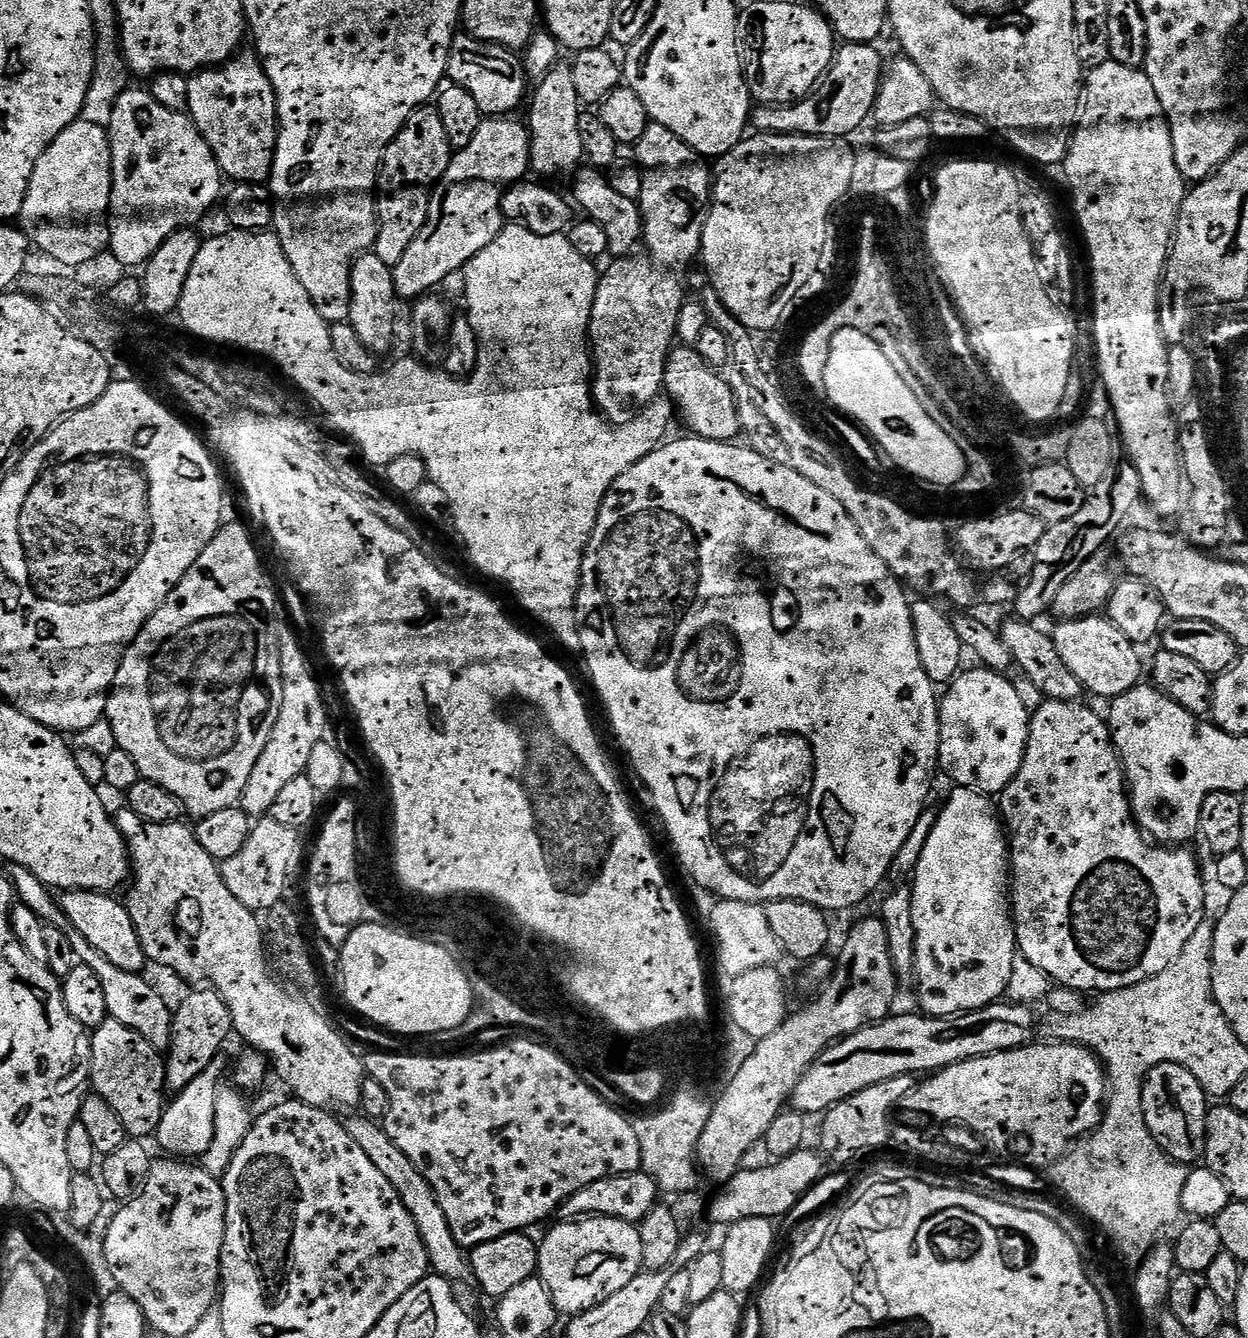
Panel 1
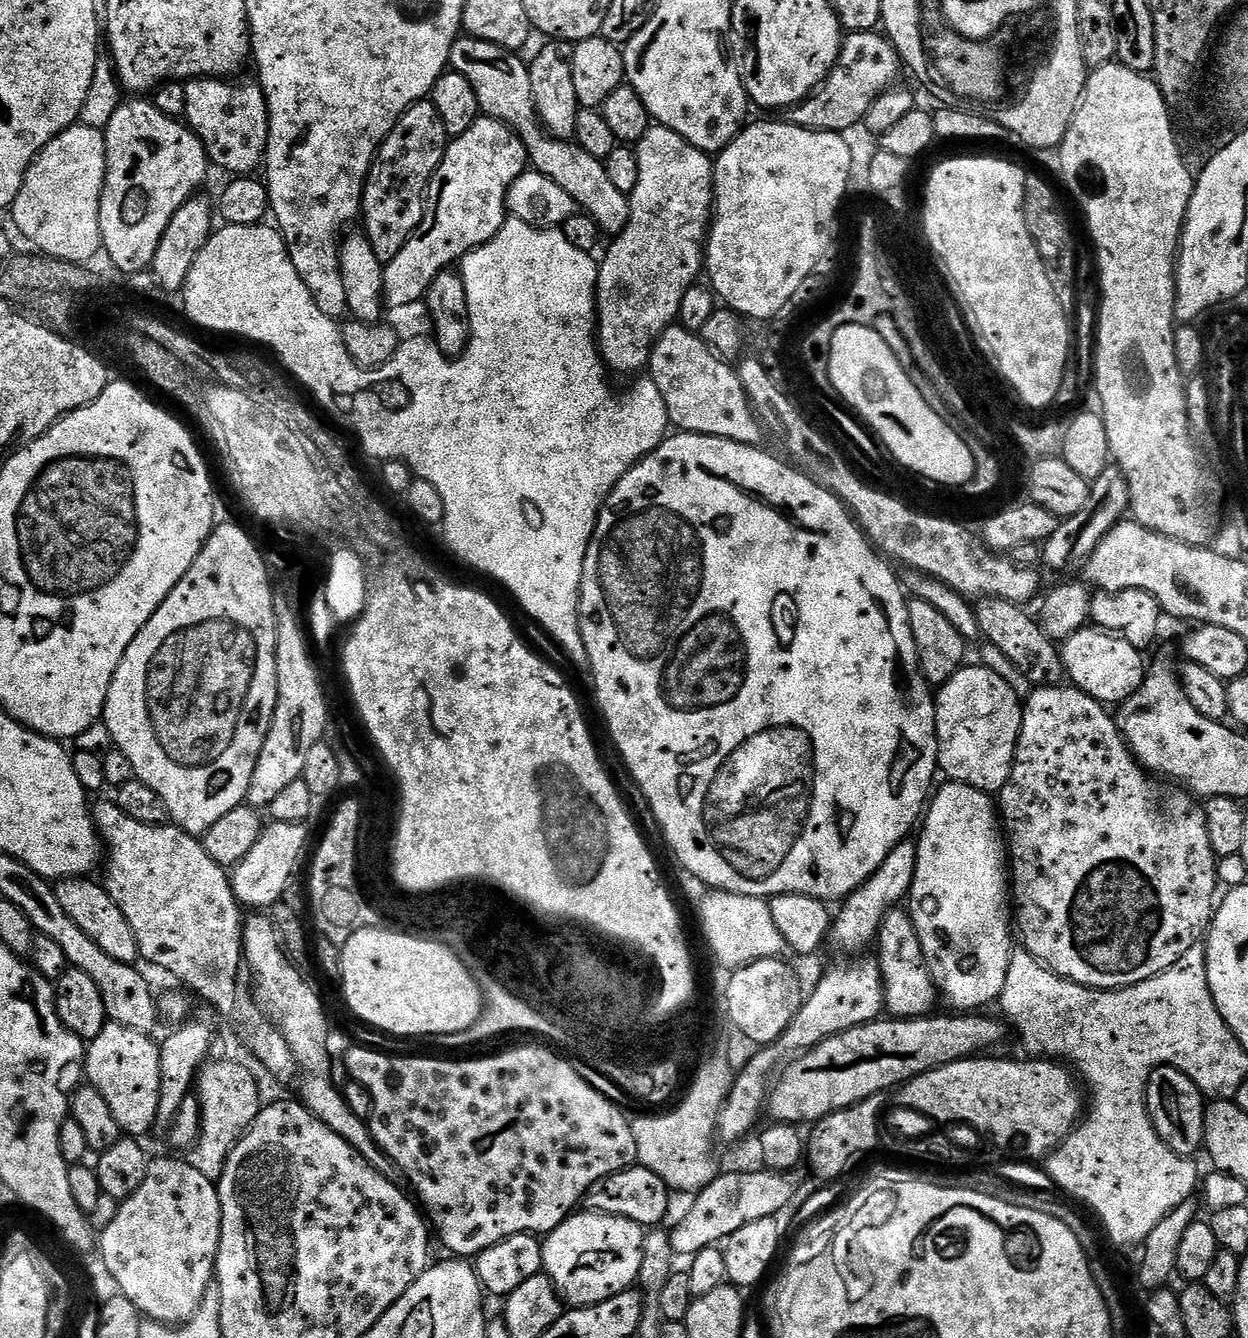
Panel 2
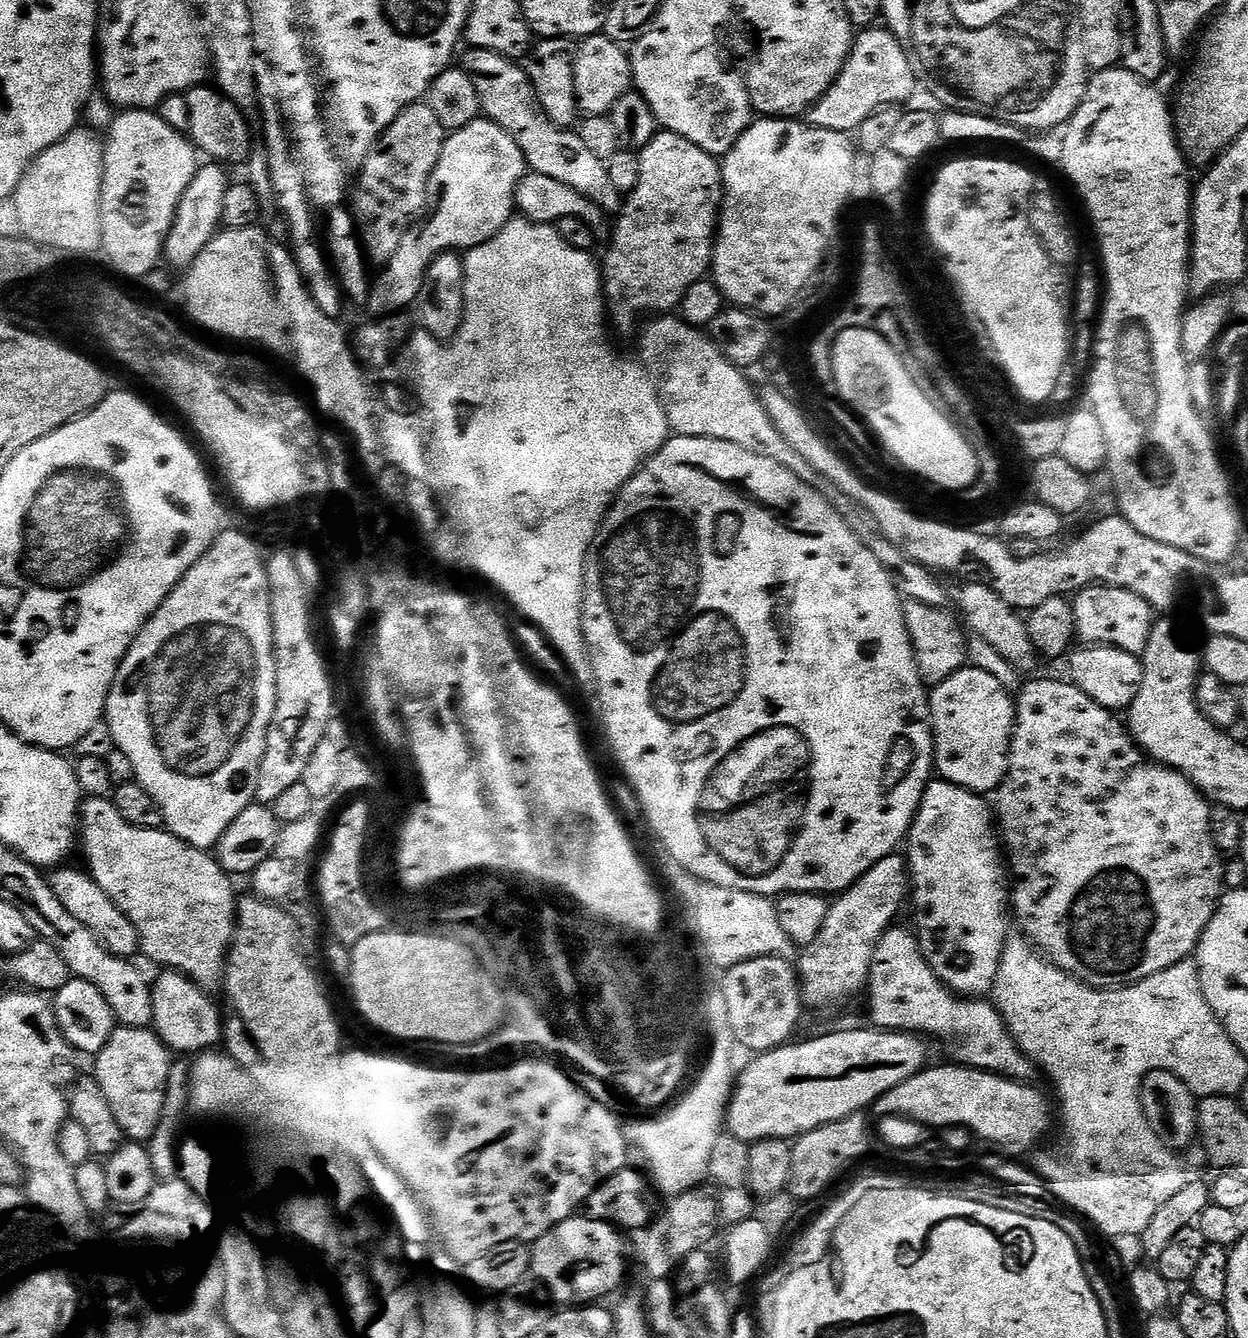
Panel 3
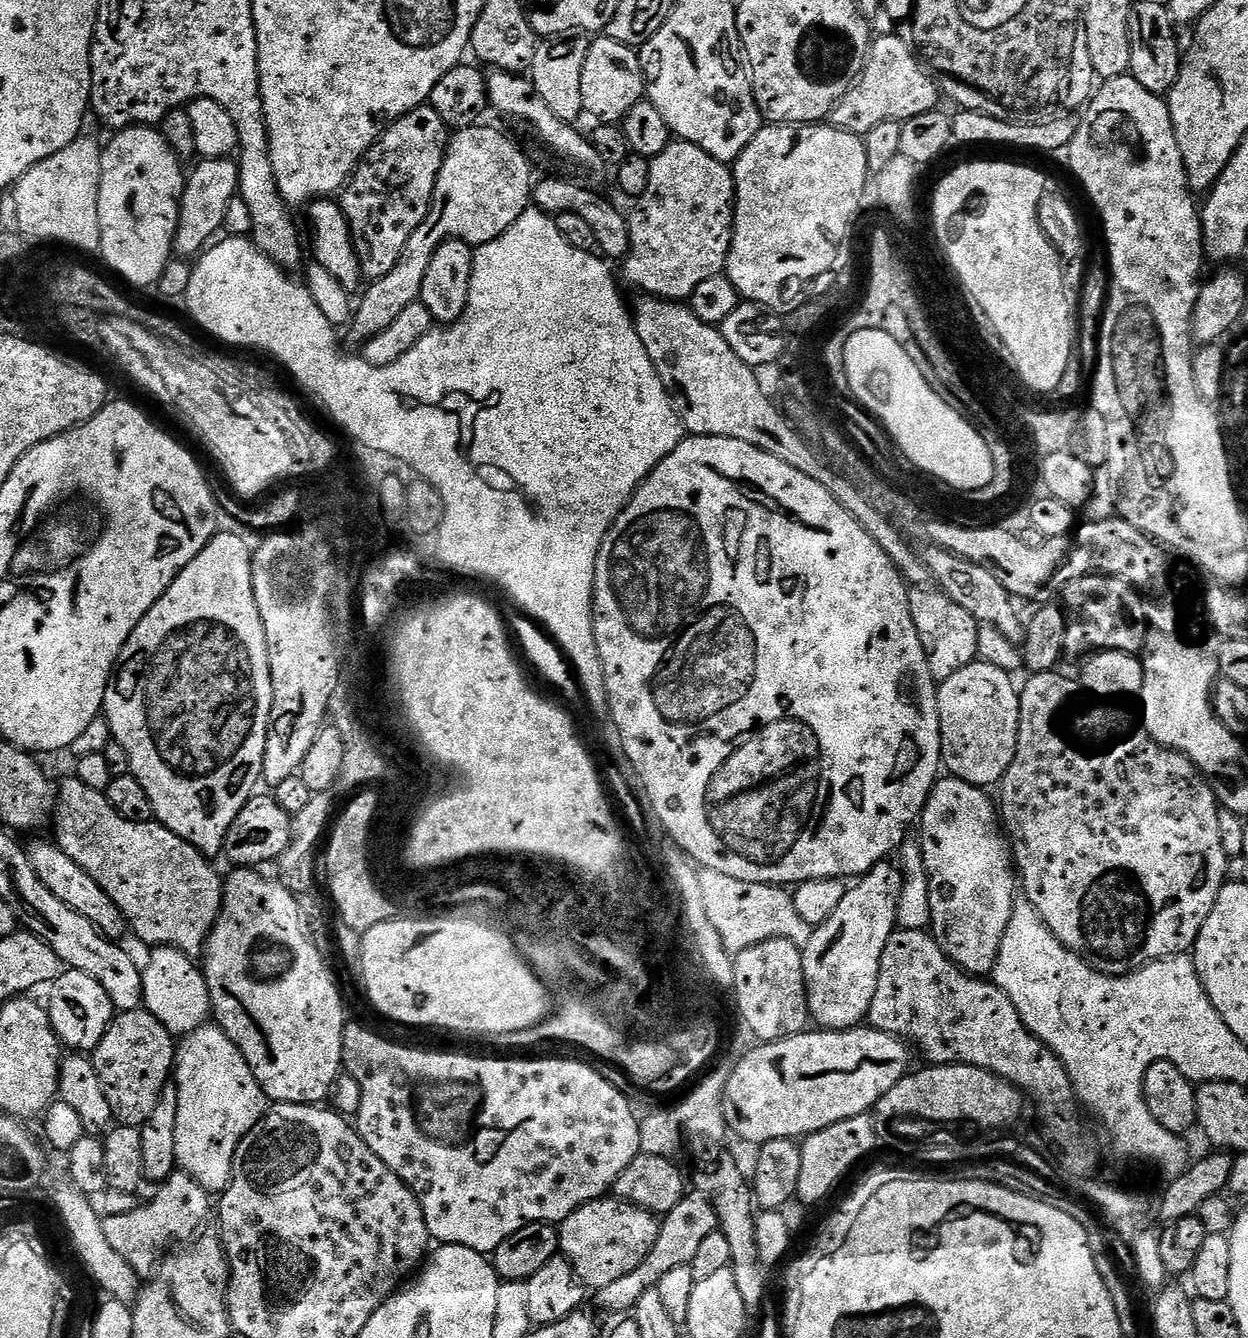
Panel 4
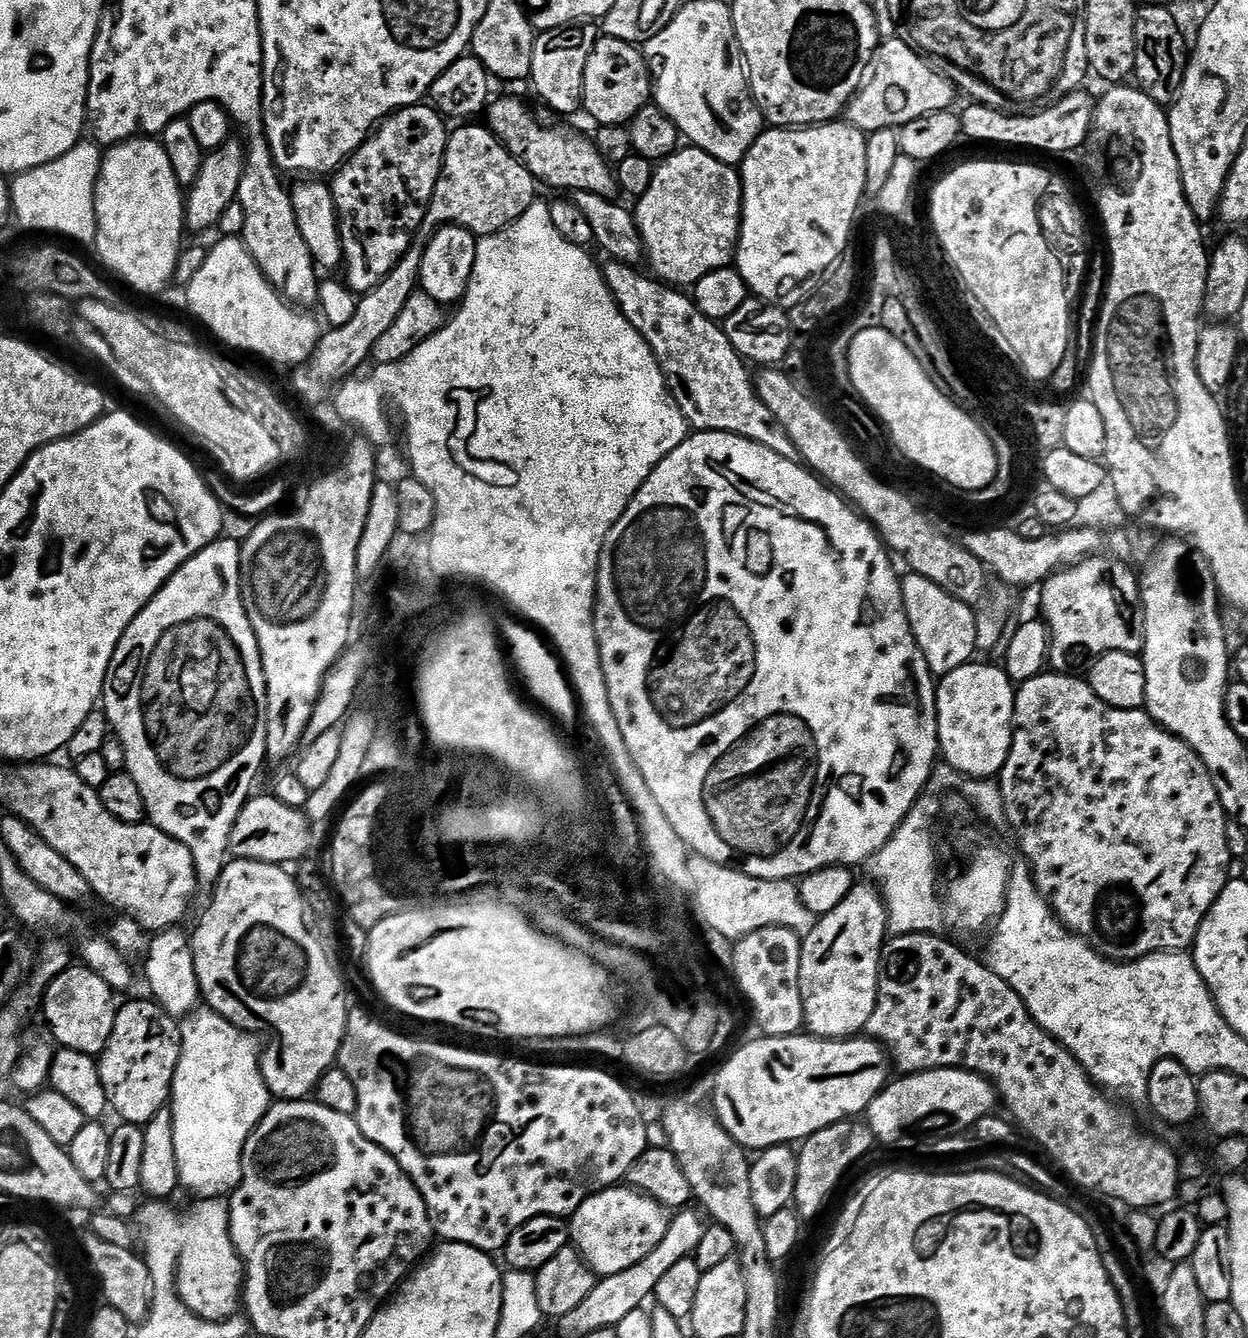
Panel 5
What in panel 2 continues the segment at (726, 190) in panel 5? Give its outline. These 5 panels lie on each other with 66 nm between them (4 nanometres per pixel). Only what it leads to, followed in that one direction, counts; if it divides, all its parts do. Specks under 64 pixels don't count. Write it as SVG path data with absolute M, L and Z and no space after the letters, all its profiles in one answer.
M663 126L649 127L647 134L641 138L640 143L634 148L638 158L638 186L628 196L628 205L632 211L632 217L625 224L624 229L611 241L608 249L605 247L604 261L601 259L598 264L596 274L596 334L601 357L613 373L621 372L628 376L631 372L643 373L648 367L648 360L652 356L652 348L658 342L658 338L668 328L677 323L682 298L686 298L686 290L690 290L697 283L696 275L701 275L702 269L706 264L706 241L710 231L710 225L714 219L714 193L716 190L716 181L714 179L714 160L709 153L696 148L686 138L682 138L674 130Z

